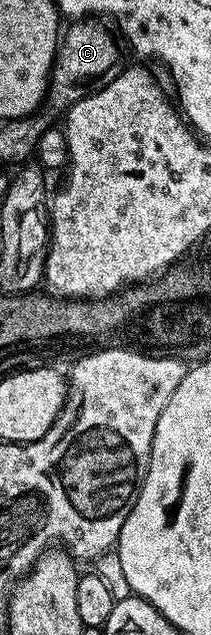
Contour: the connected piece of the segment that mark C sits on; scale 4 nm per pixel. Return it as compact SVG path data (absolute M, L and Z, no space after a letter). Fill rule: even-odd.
M81 18L72 21L68 30L64 31L60 41L57 61L52 64L48 90L44 97L43 111L51 118L59 119L89 90L86 80L110 77L117 69L119 48L114 36L98 19Z

